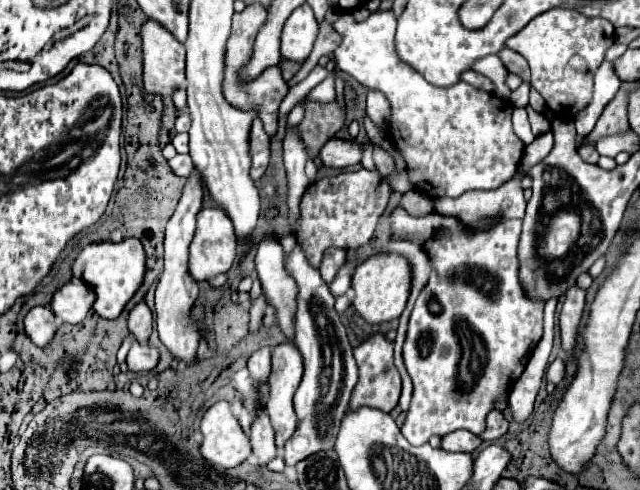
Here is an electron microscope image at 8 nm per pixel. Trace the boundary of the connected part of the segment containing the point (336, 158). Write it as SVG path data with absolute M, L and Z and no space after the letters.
M328 139L320 151L320 159L328 167L358 165L364 155L364 143L358 139Z

